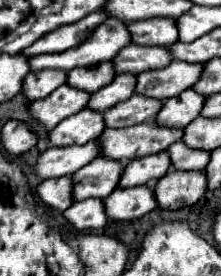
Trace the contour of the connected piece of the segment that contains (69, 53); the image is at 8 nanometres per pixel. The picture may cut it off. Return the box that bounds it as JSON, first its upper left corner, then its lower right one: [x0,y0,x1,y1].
[30,18,130,70]

